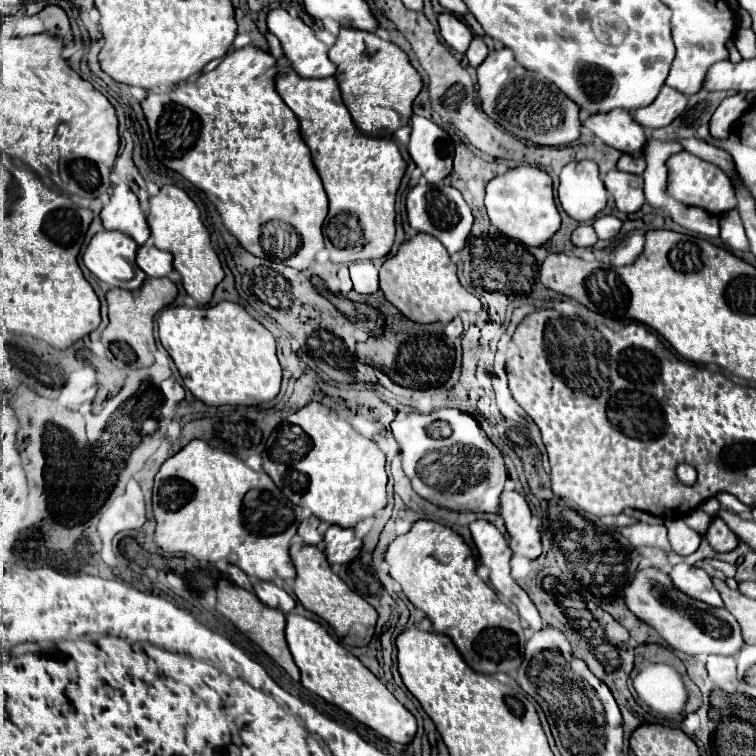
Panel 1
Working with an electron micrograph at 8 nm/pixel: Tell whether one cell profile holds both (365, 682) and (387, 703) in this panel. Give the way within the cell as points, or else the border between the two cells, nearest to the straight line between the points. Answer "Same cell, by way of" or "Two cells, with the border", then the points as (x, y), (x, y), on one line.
Same cell, by way of (376, 689)

